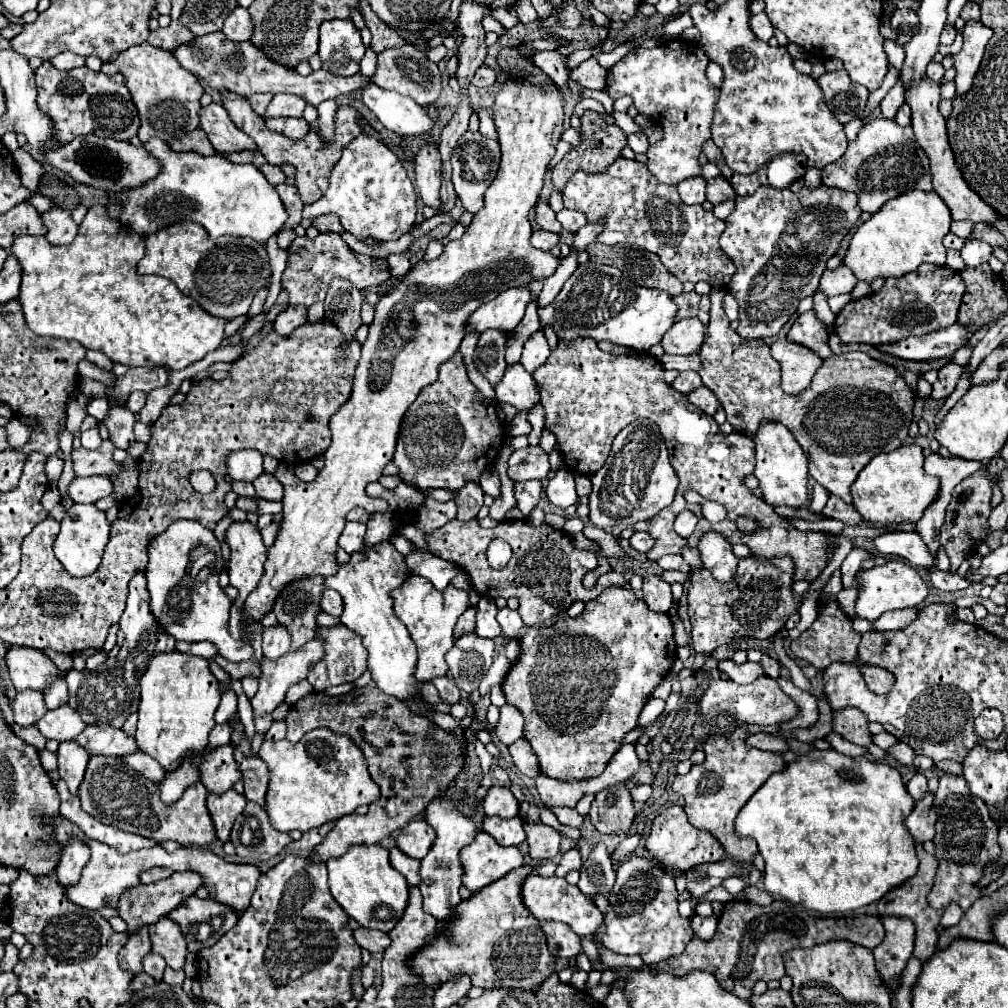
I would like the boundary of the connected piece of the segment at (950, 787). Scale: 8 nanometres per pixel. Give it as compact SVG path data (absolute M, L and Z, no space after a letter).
M944 774L938 780L934 806L938 810L934 836L934 858L938 860L938 870L928 894L928 904L936 910L944 910L950 902L956 902L962 910L968 910L982 896L982 888L976 882L984 876L986 864L1000 858L998 824L990 818L986 804L970 794L970 788L962 776Z

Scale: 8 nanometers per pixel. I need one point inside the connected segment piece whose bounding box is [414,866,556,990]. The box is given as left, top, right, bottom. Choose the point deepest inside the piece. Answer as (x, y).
(500, 944)

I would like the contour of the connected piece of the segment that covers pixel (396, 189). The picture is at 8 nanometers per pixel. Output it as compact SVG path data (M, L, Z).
M358 136L342 148L342 158L332 168L328 190L318 201L304 206L302 218L314 219L326 212L350 216L340 218L340 222L344 230L352 232L358 240L398 240L402 234L410 232L414 224L416 192L406 168L384 142L372 136Z

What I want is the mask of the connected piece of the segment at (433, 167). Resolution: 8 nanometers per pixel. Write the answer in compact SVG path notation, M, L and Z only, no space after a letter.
M436 144L420 146L414 162L416 186L424 204L440 210L440 152Z

